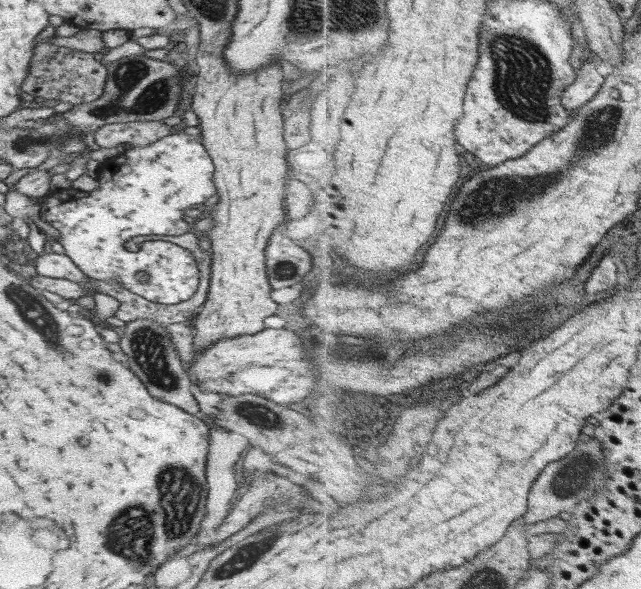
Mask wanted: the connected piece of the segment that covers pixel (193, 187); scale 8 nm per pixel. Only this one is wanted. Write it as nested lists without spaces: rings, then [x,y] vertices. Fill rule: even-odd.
[[[174,133],[152,141],[147,146],[130,147],[118,156],[105,159],[100,164],[100,170],[95,180],[99,186],[90,192],[76,189],[57,189],[47,194],[47,201],[39,203],[39,210],[45,222],[49,223],[59,232],[58,242],[64,248],[63,254],[77,266],[77,269],[96,281],[117,283],[117,286],[137,294],[152,305],[165,306],[188,300],[197,290],[199,274],[197,276],[169,276],[169,280],[147,280],[139,282],[135,274],[143,270],[141,262],[133,262],[133,254],[123,247],[123,243],[133,236],[145,236],[145,234],[165,234],[179,236],[193,232],[191,221],[183,213],[187,208],[201,208],[201,205],[215,192],[212,172],[213,163],[200,142],[199,137],[186,133]]]

